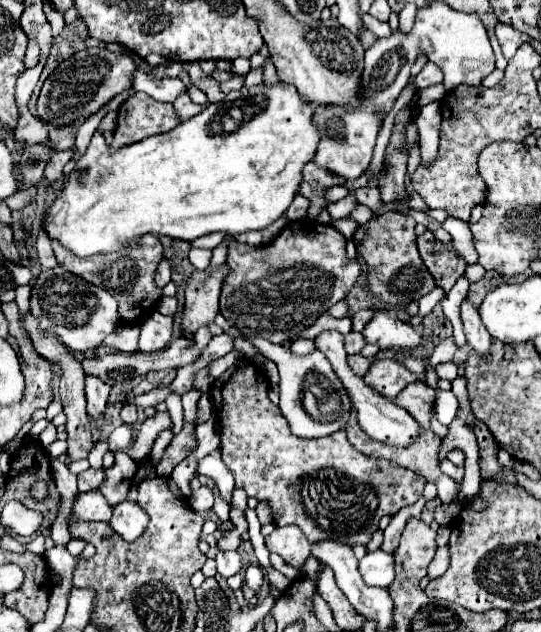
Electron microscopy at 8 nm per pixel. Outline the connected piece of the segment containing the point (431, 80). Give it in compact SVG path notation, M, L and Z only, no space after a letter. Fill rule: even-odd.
M427 62L427 66L415 76L415 82L419 88L415 88L415 92L427 88L427 86L433 86L433 84L439 84L443 82L443 72L433 64L433 62Z

